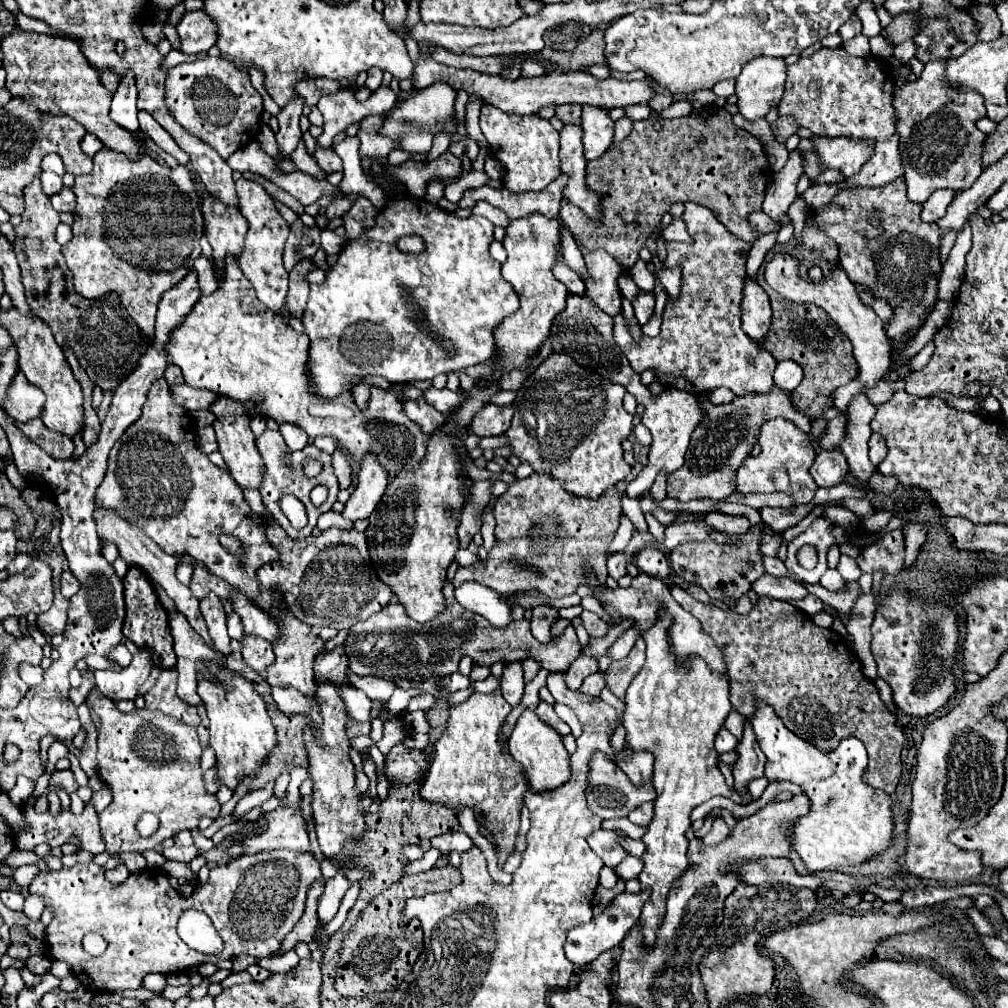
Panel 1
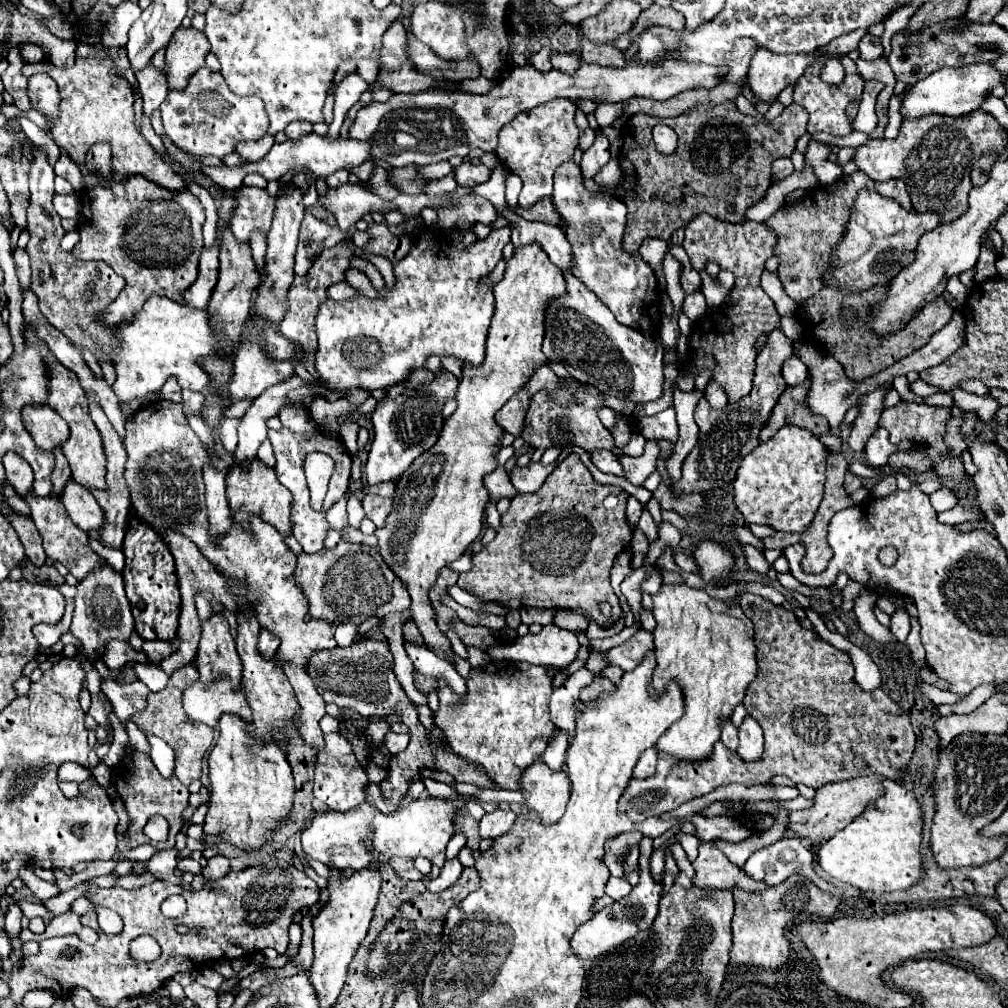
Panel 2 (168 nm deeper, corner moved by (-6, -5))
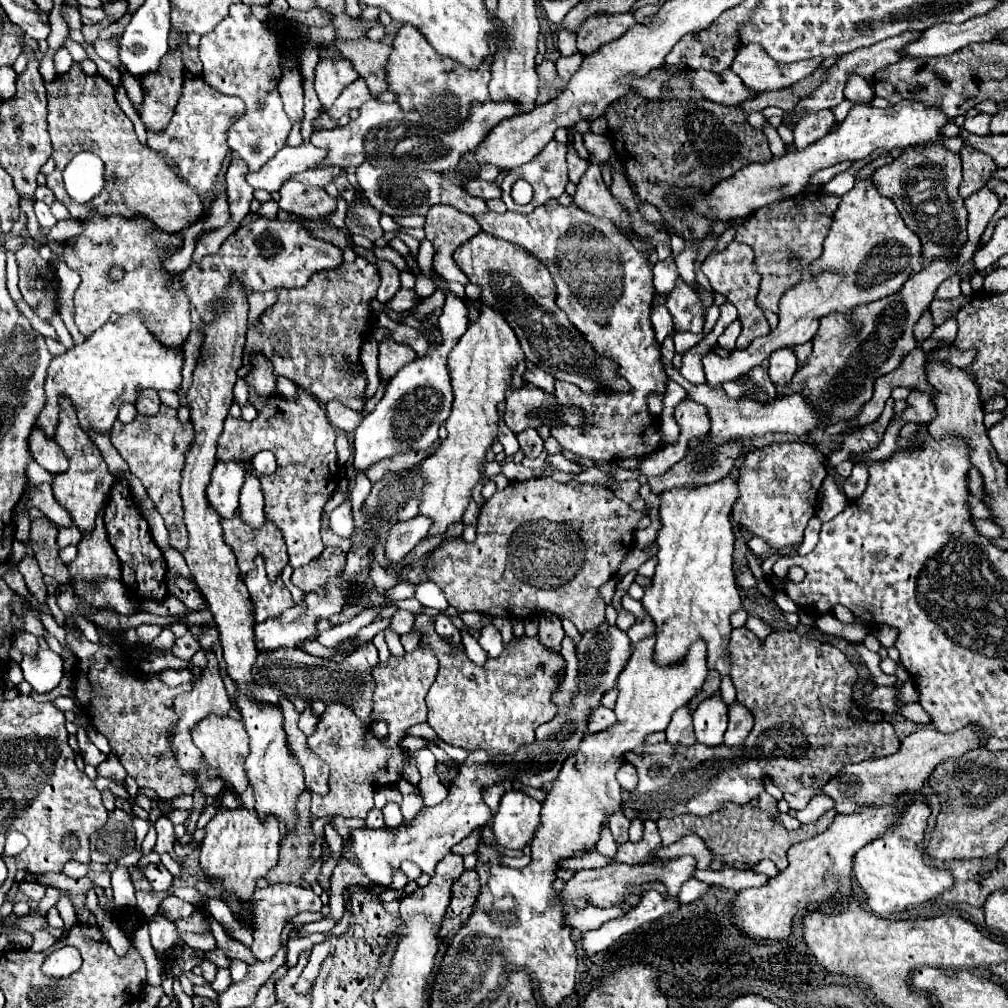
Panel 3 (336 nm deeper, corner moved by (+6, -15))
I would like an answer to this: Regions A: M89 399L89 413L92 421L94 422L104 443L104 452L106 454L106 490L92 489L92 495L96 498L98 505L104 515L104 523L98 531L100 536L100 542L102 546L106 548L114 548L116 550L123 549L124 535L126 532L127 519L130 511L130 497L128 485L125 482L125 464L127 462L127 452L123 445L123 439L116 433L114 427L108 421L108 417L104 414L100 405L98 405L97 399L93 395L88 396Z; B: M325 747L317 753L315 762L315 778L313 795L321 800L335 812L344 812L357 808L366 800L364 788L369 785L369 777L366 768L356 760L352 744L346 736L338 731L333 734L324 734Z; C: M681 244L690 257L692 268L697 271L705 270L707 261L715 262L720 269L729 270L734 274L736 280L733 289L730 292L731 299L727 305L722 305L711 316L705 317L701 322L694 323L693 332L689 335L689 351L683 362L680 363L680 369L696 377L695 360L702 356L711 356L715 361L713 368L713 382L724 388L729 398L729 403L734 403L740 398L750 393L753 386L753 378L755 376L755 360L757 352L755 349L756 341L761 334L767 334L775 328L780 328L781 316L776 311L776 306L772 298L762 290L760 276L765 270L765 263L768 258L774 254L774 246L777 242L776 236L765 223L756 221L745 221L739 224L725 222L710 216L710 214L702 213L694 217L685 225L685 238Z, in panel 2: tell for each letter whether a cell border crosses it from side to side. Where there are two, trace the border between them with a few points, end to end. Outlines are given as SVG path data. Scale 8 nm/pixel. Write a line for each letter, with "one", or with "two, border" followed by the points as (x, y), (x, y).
A: one
B: one
C: one

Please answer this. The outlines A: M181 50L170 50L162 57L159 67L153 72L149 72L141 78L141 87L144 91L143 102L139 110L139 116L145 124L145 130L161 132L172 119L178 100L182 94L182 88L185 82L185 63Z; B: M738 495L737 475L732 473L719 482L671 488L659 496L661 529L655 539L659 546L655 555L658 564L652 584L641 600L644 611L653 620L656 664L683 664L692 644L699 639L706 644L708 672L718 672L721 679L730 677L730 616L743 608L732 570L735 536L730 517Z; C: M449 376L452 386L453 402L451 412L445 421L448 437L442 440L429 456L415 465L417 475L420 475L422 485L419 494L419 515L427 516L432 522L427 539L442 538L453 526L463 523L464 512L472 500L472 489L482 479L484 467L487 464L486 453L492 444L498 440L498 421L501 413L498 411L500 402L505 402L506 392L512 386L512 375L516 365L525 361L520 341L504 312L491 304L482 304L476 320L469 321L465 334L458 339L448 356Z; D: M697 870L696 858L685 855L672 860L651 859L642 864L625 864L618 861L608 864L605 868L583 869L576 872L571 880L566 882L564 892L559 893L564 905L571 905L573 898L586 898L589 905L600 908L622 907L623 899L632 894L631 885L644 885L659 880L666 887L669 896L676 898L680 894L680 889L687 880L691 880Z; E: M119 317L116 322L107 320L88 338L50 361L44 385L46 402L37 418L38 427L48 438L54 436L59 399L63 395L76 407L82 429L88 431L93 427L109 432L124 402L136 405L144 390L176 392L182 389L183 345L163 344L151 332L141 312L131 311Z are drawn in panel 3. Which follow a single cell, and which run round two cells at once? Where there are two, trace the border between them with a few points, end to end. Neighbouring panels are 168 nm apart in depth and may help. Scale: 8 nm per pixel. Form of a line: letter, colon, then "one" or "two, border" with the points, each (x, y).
A: one
B: one
C: one
D: one
E: one

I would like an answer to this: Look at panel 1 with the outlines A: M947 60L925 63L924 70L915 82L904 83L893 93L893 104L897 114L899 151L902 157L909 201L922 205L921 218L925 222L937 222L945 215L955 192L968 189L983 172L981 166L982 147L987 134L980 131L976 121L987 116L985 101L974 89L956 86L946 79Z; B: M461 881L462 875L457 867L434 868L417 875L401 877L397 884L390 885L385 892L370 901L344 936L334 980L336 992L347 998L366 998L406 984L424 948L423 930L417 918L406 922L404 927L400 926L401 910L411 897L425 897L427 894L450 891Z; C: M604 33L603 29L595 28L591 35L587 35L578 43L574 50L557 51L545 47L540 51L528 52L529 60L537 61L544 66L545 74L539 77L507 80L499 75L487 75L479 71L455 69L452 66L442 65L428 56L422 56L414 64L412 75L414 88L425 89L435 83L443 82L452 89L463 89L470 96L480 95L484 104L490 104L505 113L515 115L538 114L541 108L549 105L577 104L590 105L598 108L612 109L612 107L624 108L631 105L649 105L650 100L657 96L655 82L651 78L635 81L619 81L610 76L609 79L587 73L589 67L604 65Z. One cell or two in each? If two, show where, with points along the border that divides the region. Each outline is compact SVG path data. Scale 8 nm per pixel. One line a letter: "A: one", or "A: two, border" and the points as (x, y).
A: two, border (955, 191), (950, 188), (938, 188), (921, 204)
B: one
C: two, border (586, 72), (583, 70), (572, 70), (570, 72), (549, 72), (545, 74)

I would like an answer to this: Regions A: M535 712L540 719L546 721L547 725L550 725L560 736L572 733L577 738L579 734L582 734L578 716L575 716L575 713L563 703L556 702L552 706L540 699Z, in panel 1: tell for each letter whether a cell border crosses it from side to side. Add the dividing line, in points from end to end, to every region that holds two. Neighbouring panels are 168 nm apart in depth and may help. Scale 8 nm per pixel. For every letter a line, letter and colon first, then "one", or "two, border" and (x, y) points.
A: two, border (553, 706), (553, 710), (567, 724), (571, 732)

